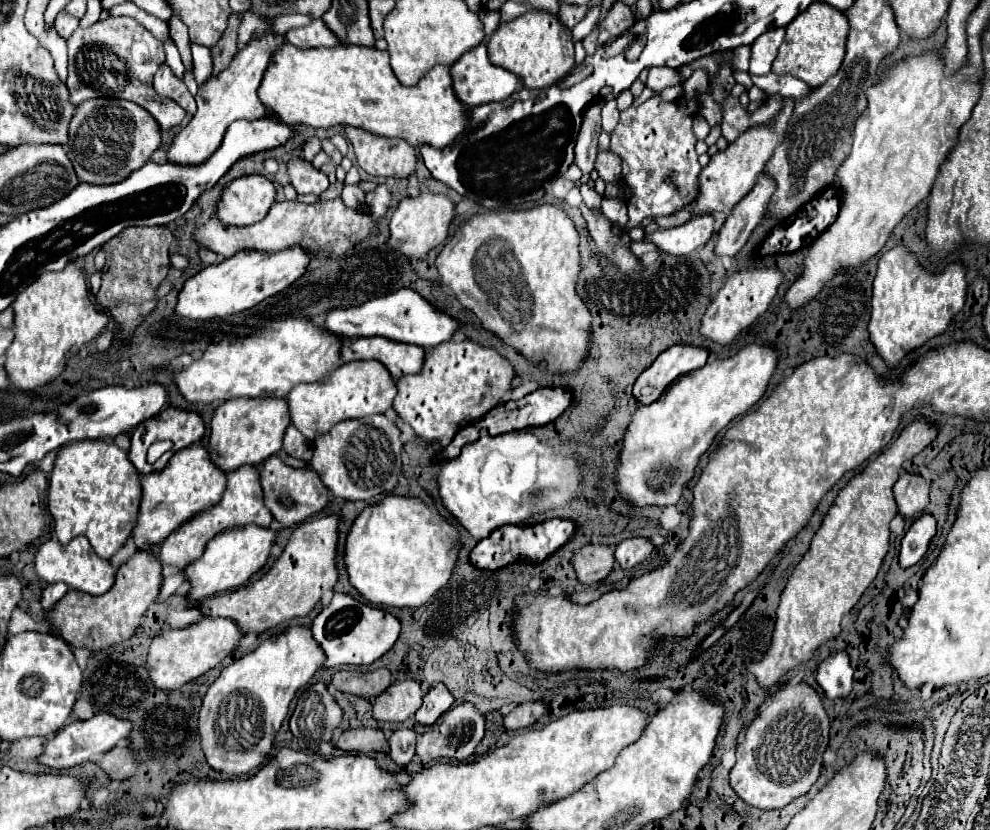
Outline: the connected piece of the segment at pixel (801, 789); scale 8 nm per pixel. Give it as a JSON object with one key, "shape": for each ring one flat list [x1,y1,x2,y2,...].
{"shape":[[803,682,797,686,783,686,777,692,777,696,773,696,771,704,767,708,761,708,759,716,749,724,745,734,739,736,737,764,731,770,731,788,749,806,761,810,783,808,795,798,807,794,809,788,817,782,821,772,821,758,827,744,829,744,829,718,817,692]]}

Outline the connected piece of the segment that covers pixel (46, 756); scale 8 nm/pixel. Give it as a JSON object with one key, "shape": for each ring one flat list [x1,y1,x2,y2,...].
{"shape":[[95,714,89,720,77,720,61,728,53,740,47,740,43,754,39,756,39,762,53,766,53,768,71,768,89,760,99,760,103,754,113,750,117,744,129,740,131,734,131,720,123,720,111,714]]}

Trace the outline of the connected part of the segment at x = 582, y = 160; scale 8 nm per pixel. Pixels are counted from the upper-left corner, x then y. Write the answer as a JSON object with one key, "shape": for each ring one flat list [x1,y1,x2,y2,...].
{"shape":[[605,102,593,104,587,108,581,132,577,136,575,144,575,162,581,168,581,172,589,174,593,170,595,158,597,158,597,138,601,134,601,108]]}

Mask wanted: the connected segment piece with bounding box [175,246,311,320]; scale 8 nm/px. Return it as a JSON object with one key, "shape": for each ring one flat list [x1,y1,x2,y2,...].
{"shape":[[299,246,289,248,285,252,251,252,243,250,235,256,223,260,221,264,207,266,205,270,191,276,177,298,175,310,179,316,189,320,215,320,215,318,227,318,237,312,249,310,263,302,265,298,281,292,291,282,295,282,307,268,311,256,303,252]]}

